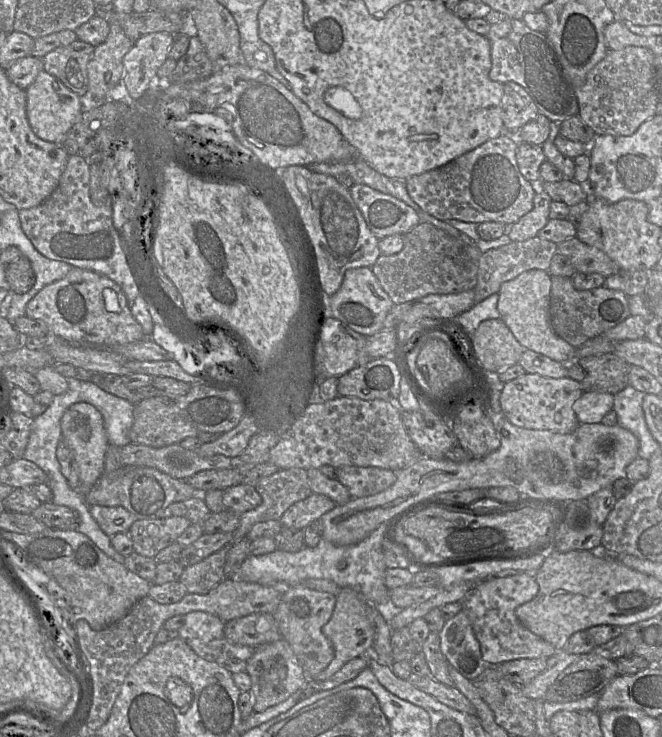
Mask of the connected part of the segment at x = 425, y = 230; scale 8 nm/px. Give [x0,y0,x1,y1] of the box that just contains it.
[371,222,481,304]

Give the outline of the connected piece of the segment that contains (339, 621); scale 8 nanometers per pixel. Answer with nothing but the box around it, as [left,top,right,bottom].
[316,587,373,680]

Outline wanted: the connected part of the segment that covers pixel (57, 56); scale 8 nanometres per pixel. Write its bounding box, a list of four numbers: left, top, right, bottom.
[42,39,93,97]

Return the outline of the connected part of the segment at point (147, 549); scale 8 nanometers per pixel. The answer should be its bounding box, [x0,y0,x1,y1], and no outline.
[129,516,191,558]

